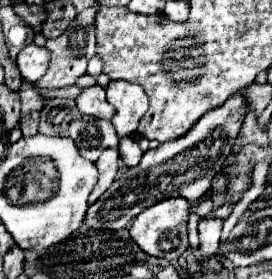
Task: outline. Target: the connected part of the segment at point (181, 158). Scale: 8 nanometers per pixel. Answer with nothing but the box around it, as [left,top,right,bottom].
[84,94,244,230]

